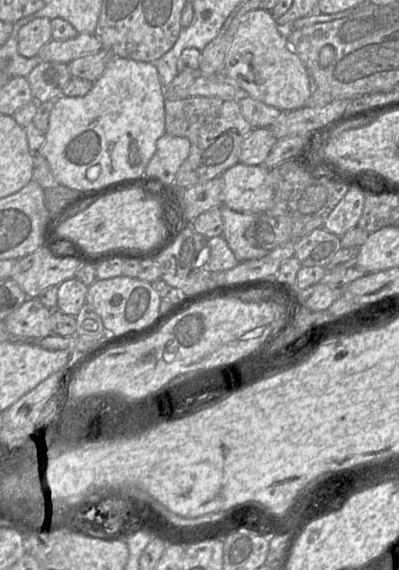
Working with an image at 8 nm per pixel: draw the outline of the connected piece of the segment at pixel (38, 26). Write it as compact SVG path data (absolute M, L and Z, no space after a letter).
M36 18L19 28L16 35L18 53L26 58L35 57L52 40L51 21L48 18Z

